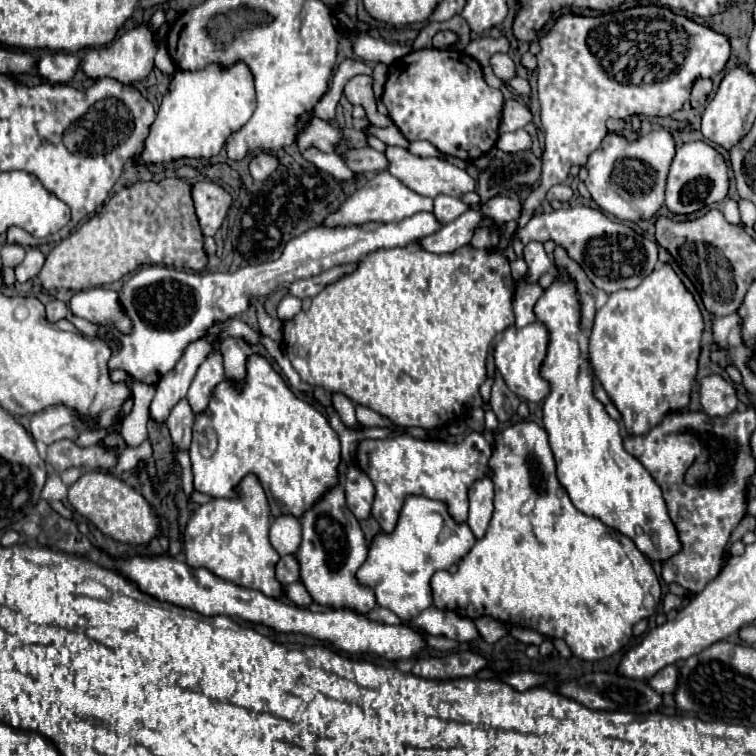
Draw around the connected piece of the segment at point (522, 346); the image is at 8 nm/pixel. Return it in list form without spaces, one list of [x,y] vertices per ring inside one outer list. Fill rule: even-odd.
[[[540,322],[528,324],[526,328],[510,326],[510,328],[506,328],[502,332],[500,342],[496,342],[496,346],[494,346],[496,372],[504,378],[506,386],[520,400],[526,400],[526,402],[542,402],[548,396],[550,384],[540,376],[540,366],[542,366],[542,362],[546,358],[546,348],[548,348],[548,330]]]

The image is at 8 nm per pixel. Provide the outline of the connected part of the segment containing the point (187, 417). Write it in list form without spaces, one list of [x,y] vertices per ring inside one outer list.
[[[182,398],[172,410],[166,420],[172,442],[178,450],[188,450],[190,448],[190,438],[192,438],[192,424],[194,424],[194,412],[188,404],[186,398]]]

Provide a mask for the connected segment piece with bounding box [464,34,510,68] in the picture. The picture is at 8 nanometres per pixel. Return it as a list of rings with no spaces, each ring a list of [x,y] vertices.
[[[502,34],[498,40],[494,40],[494,38],[476,38],[464,48],[464,52],[468,56],[472,56],[474,60],[478,60],[486,68],[492,54],[508,52],[508,48],[510,48],[510,40]]]

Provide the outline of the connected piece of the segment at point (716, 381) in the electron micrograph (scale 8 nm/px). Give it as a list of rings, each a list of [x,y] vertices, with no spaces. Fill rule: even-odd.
[[[720,374],[702,378],[700,382],[700,404],[708,416],[728,416],[736,410],[738,398],[734,386]]]

